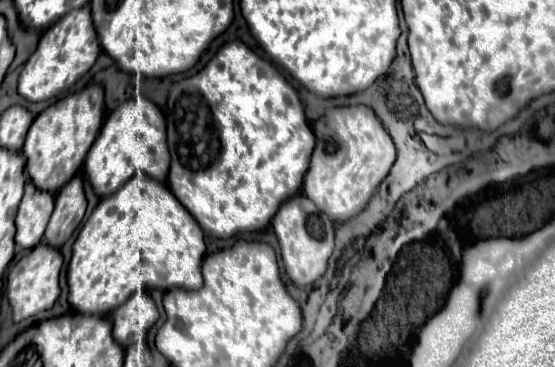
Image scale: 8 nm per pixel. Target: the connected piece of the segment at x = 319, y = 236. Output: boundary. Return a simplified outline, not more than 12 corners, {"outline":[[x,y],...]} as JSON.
{"outline":[[305,194],[271,220],[285,272],[315,282],[333,252],[335,224]]}

